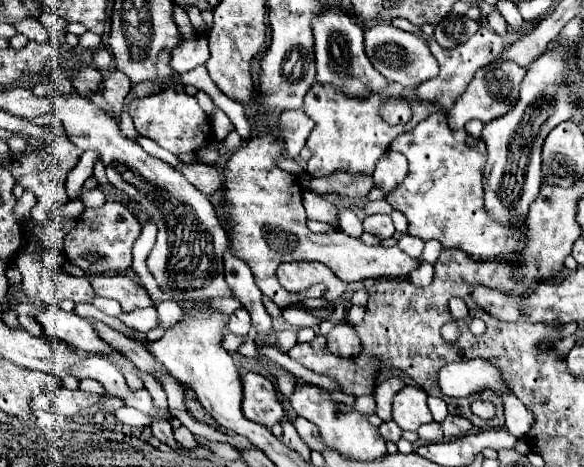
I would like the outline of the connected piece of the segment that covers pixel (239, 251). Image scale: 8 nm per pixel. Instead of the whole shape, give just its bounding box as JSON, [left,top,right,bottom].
[223,134,419,308]

